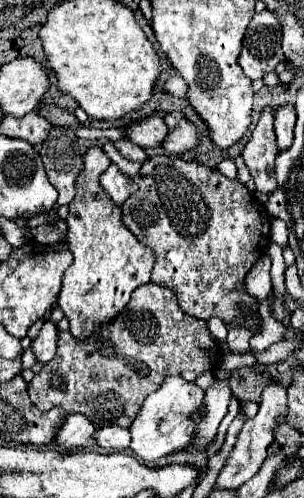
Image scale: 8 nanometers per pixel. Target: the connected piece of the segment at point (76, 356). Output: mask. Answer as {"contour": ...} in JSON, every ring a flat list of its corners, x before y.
{"contour":[[149,282,133,292,125,310,121,310,113,320,105,322,103,326,97,326,87,340,75,340,71,332,59,332,57,354,29,382,29,398,43,412,59,406,67,414,79,412,87,416,99,428,113,424,127,428,135,420,135,414,139,412,143,400,163,384,165,376,177,374,189,382,195,382,195,378,203,372,215,370,219,358,221,348,219,342,211,336,207,322,185,314,179,306,175,290]]}

